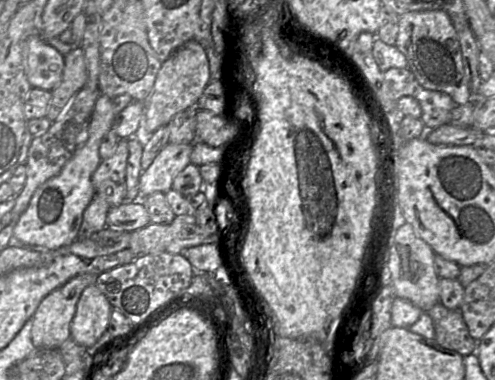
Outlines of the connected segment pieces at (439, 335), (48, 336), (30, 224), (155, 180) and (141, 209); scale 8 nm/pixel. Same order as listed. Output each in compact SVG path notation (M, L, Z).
M441 302L428 312L435 329L435 340L448 350L466 357L477 350L477 343L469 333L461 309L448 309Z
M96 274L78 275L43 299L33 315L31 329L32 343L37 349L59 349L71 337L71 323L76 312L77 302L84 289L95 284L97 278Z
M101 94L90 119L87 142L76 151L59 174L48 179L34 192L28 207L13 228L14 240L26 246L44 247L53 251L72 244L78 238L83 213L95 197L92 175L102 161L99 147L115 117L112 99Z
M168 143L155 157L151 165L139 178L140 197L147 197L155 192L166 193L171 189L174 178L190 163L193 143Z
M142 200L125 201L117 207L113 207L106 215L107 227L136 231L150 224L150 217Z

